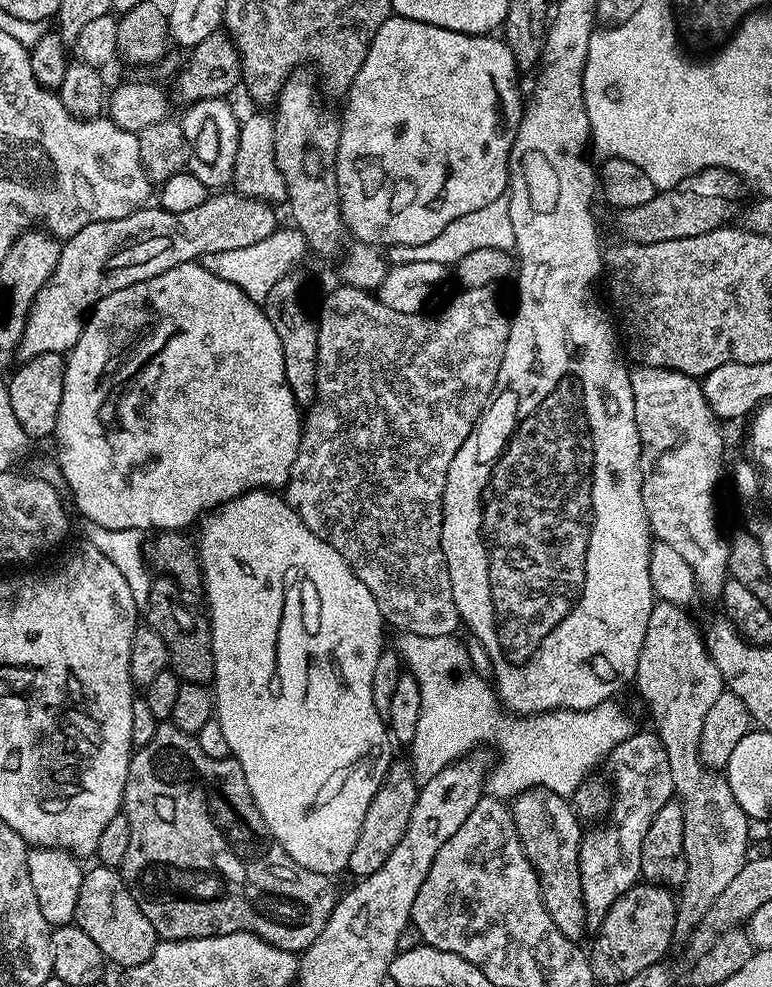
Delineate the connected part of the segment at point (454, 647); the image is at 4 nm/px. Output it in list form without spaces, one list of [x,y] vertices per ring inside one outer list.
[[[400,632],[397,635],[395,651],[406,665],[407,671],[418,682],[418,690],[422,690],[422,714],[418,717],[418,734],[414,734],[414,742],[410,746],[410,763],[417,781],[423,782],[434,778],[438,770],[450,766],[462,756],[469,755],[480,743],[493,744],[500,751],[500,761],[495,761],[484,782],[484,791],[496,800],[505,802],[520,796],[531,788],[545,788],[565,798],[575,797],[576,792],[585,780],[589,779],[588,770],[596,763],[603,761],[634,731],[632,720],[624,716],[616,702],[599,704],[590,710],[570,710],[555,708],[553,712],[537,712],[523,718],[509,714],[502,707],[495,687],[487,679],[476,673],[476,668],[484,674],[491,673],[490,654],[486,654],[486,646],[475,638],[469,639],[468,652],[456,641],[455,635],[427,636],[413,632]]]

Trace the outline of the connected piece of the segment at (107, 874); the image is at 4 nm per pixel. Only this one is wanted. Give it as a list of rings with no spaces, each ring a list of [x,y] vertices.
[[[95,866],[88,868],[82,878],[82,890],[78,890],[75,924],[90,938],[94,938],[98,950],[102,950],[105,961],[121,964],[124,970],[138,966],[154,954],[158,937],[150,918],[142,914],[138,902],[124,884],[124,877],[115,868]]]

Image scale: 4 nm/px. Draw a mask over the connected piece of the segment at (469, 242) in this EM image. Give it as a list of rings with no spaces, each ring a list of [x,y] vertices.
[[[505,194],[481,210],[456,218],[431,242],[423,243],[420,246],[389,245],[386,250],[386,258],[393,265],[405,264],[406,262],[434,261],[445,266],[452,266],[470,254],[471,251],[480,249],[510,250],[514,247],[514,226],[511,225],[509,198]]]

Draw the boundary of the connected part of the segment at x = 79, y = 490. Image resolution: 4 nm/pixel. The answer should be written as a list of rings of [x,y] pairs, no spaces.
[[[200,262],[174,266],[170,270],[162,270],[162,274],[158,274],[154,278],[146,278],[146,282],[138,282],[134,286],[126,286],[126,290],[114,290],[114,294],[110,294],[98,301],[90,315],[85,319],[82,334],[71,352],[67,353],[64,365],[66,366],[66,378],[64,379],[64,389],[62,390],[62,406],[58,406],[58,422],[56,423],[54,440],[60,443],[58,461],[62,474],[65,475],[66,482],[69,483],[71,503],[76,503],[77,510],[89,520],[87,522],[89,525],[108,530],[138,530],[141,533],[147,528],[156,528],[155,530],[188,530],[192,523],[195,525],[205,514],[229,504],[242,494],[252,491],[253,488],[280,490],[287,485],[290,478],[290,470],[294,466],[294,458],[300,449],[302,409],[296,403],[294,394],[290,394],[290,386],[284,382],[282,342],[278,342],[278,334],[275,332],[274,326],[270,326],[270,318],[266,318],[264,309],[259,303],[252,301],[234,282],[224,281],[217,273],[211,273],[210,270],[204,268]]]

